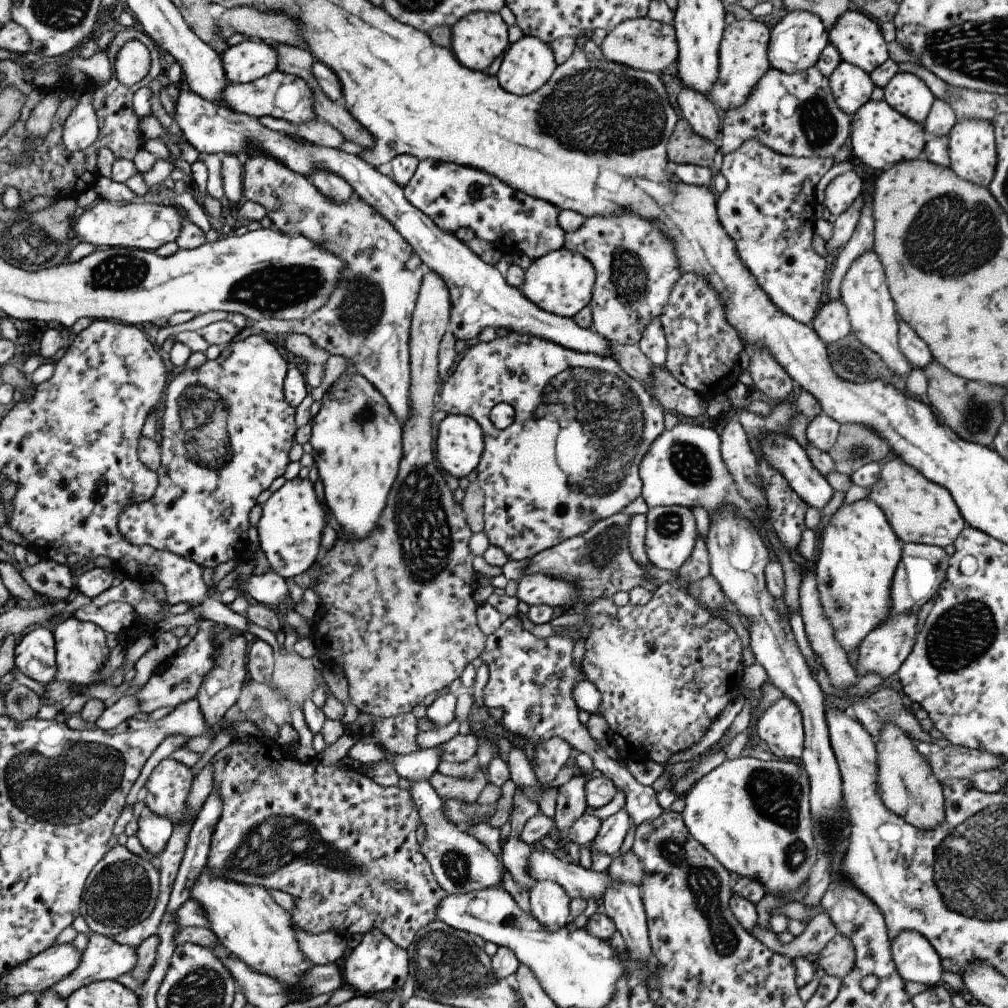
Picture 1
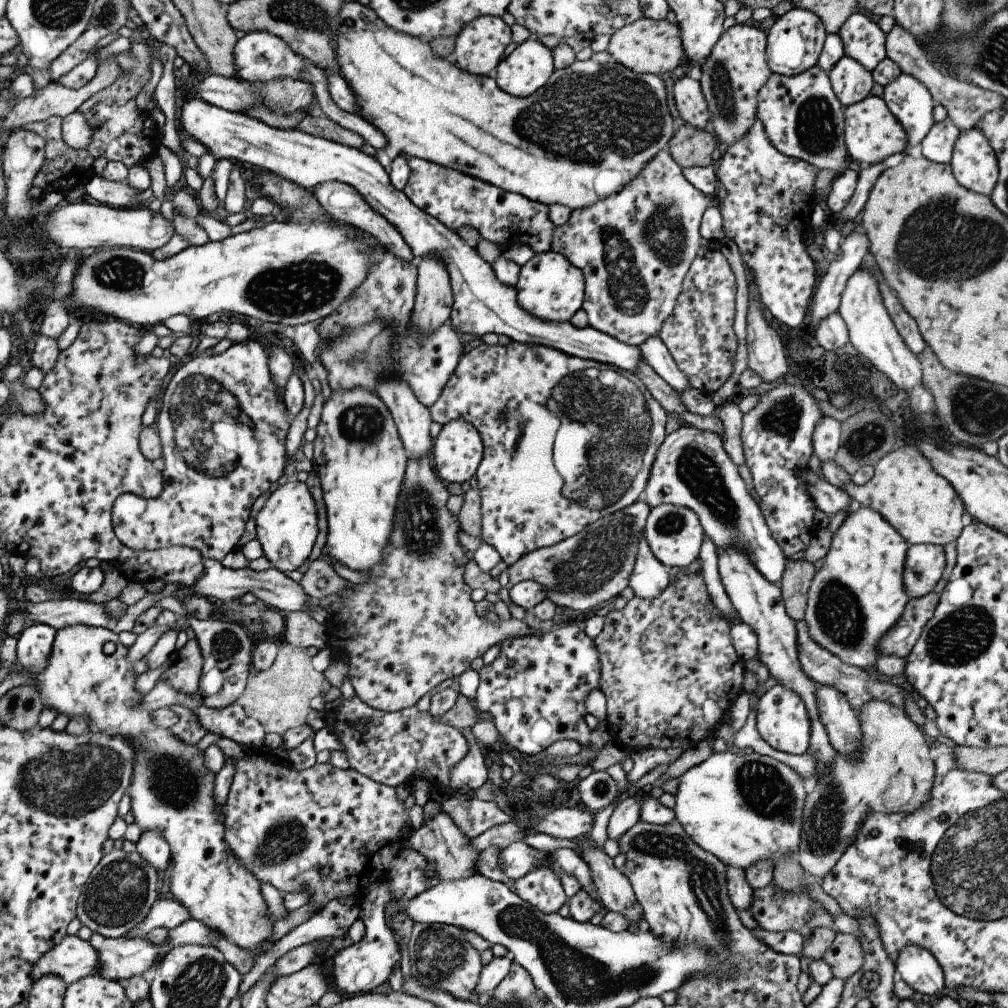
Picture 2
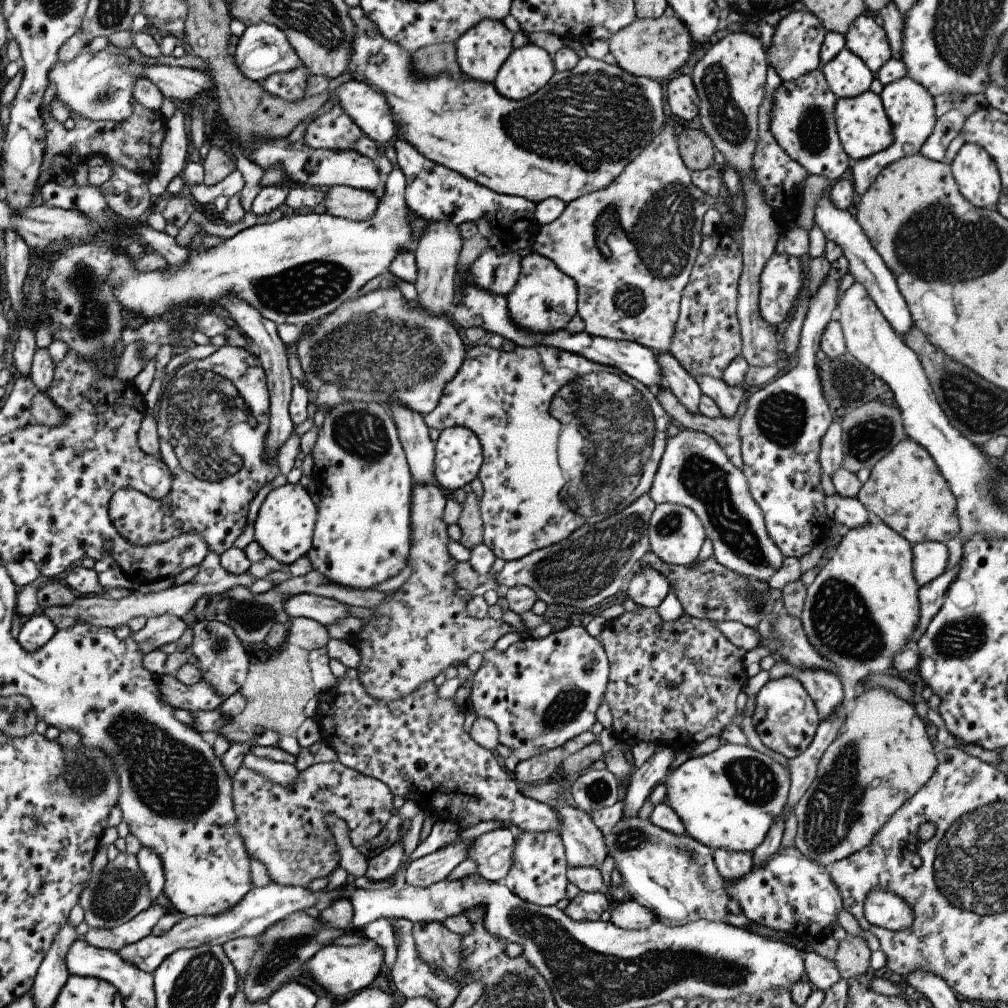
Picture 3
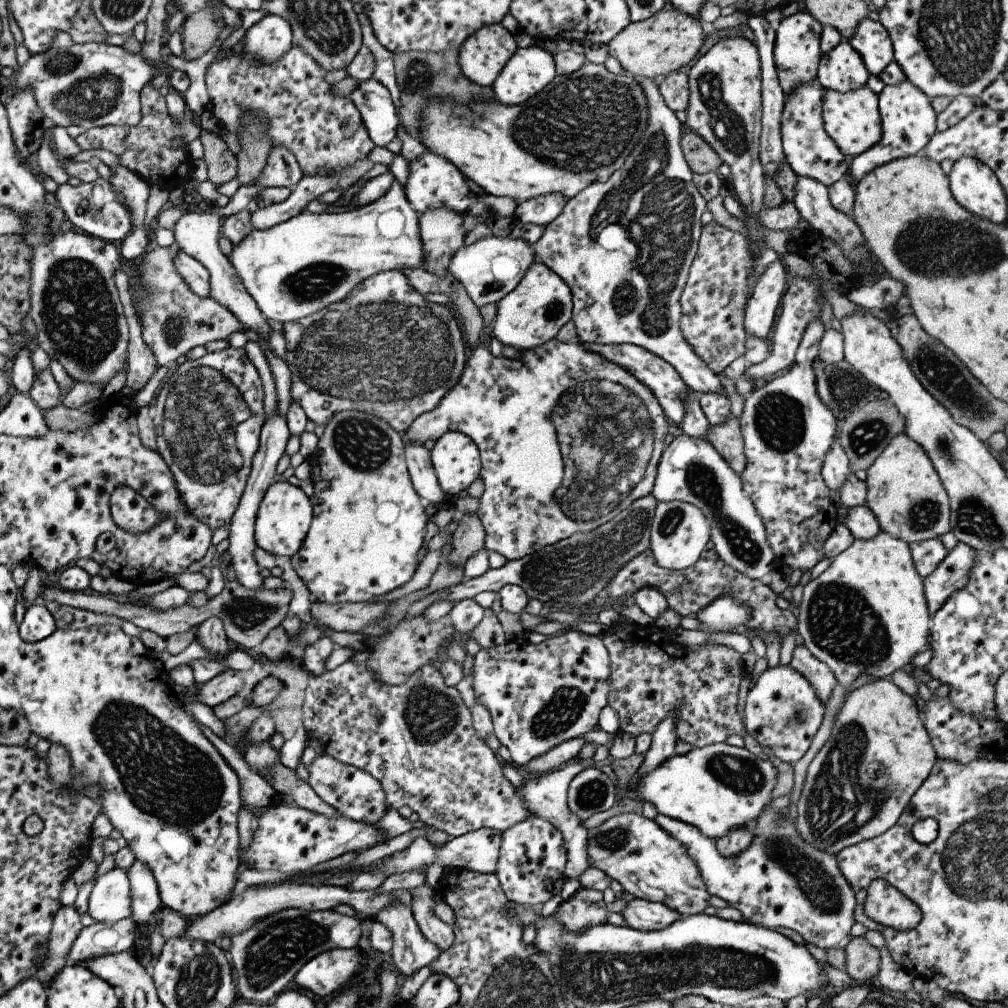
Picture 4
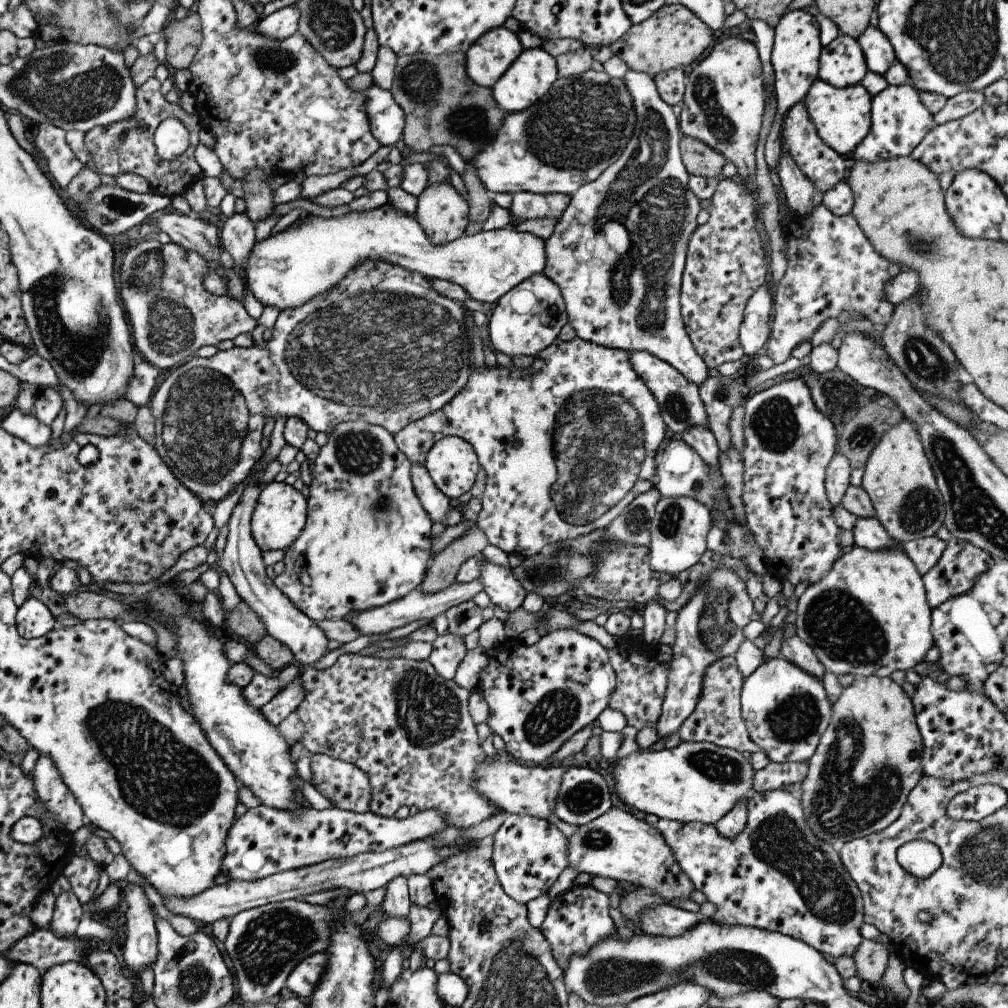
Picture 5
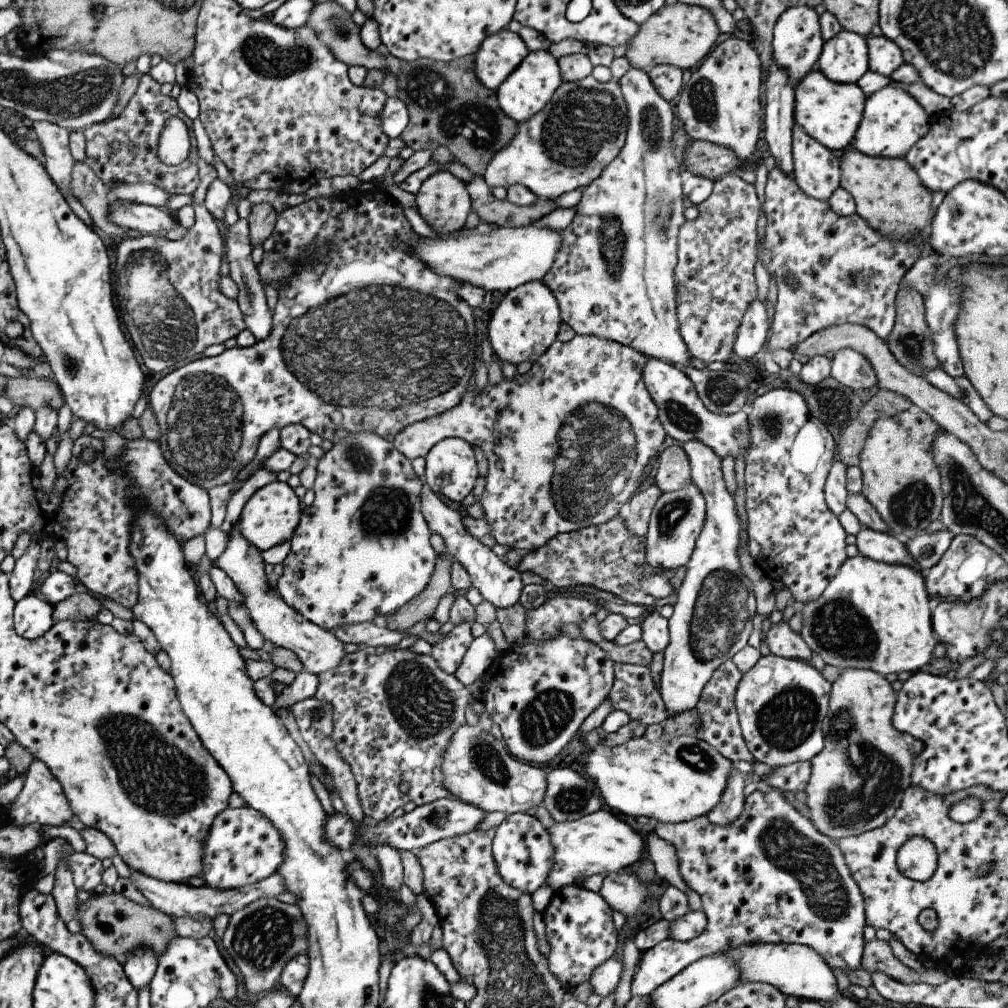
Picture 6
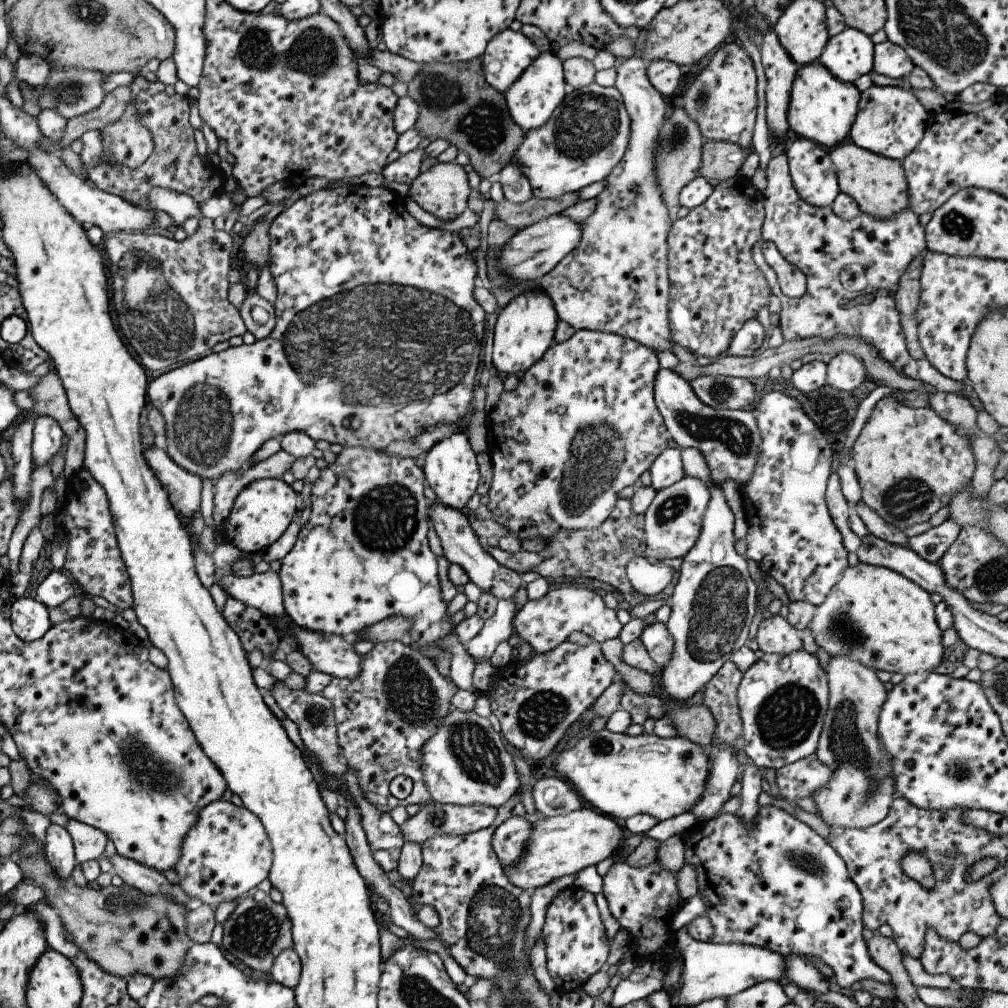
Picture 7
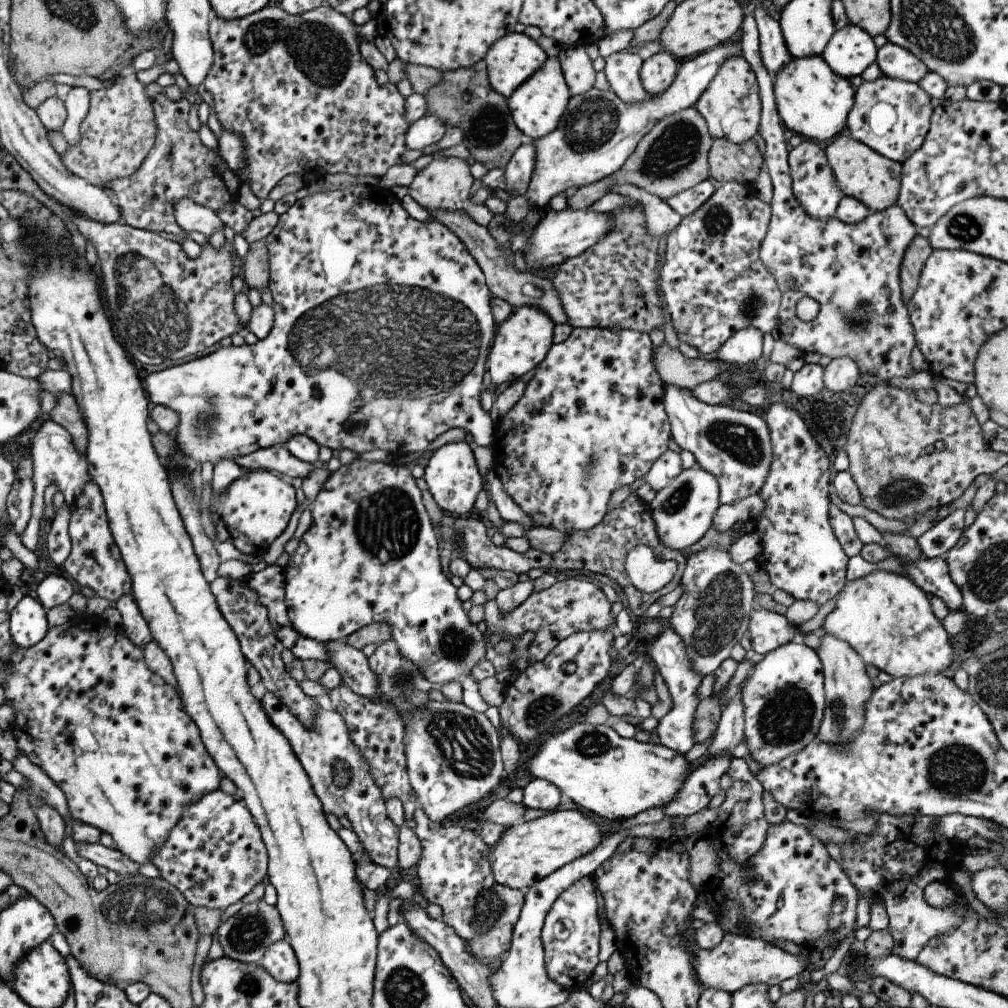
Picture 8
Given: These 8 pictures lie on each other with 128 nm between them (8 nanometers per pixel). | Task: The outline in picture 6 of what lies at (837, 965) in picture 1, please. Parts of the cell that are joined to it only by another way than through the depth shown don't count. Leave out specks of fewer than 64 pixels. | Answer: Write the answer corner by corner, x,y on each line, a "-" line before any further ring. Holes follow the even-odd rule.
870,940
865,945
862,956
862,969
870,972
882,972
902,984
927,983
930,985
940,985
949,980
944,969
921,968
912,970
902,964
894,956
889,942
884,940

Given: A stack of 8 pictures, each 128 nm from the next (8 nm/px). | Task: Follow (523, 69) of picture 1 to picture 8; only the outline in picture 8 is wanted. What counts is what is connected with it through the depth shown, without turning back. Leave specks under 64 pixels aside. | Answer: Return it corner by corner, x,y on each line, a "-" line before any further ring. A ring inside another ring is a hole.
548,57
546,64
542,64
538,72
534,72
529,80
522,82
520,88
516,88
514,94
507,100
515,126
533,141
544,138
546,134
558,128
558,124
567,112
571,97
558,58

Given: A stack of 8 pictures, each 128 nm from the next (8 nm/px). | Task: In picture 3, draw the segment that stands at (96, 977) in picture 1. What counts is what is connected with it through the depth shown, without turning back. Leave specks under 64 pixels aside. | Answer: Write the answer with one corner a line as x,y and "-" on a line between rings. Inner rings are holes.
274,882
265,887
254,886
234,908
221,915
215,917
180,916
180,920
166,934
162,936
150,934
138,942
123,946
116,954
124,963
133,964
140,970
152,974
169,954
178,949
193,949
200,945
220,945
222,947
225,942
238,937
258,937
293,912
304,911
307,908
318,909
322,912
342,889
338,888
329,893
326,893
325,890
312,893
304,887
284,886

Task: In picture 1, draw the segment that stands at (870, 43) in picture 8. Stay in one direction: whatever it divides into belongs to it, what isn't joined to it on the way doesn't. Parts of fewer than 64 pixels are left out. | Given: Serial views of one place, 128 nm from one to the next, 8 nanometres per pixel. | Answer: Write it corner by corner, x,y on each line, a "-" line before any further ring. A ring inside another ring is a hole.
842,61
828,77
836,104
848,116
871,100
874,84
860,67

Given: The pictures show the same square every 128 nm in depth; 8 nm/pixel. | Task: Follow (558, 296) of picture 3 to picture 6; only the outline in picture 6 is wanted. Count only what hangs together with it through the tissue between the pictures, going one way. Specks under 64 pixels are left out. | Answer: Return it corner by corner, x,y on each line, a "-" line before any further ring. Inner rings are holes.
541,280
532,281
504,294
491,314
488,339
493,354
503,363
509,362
515,366
524,362
534,363
557,341
561,323
560,308
550,288

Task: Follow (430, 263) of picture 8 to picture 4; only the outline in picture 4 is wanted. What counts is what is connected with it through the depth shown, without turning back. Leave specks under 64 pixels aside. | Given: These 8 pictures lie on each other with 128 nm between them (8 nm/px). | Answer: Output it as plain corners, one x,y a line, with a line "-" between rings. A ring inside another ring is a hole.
400,271
372,275
358,284
346,300
300,320
284,323
282,335
287,342
292,401
300,403
309,420
317,425
325,426
337,412
357,410
383,418
403,434
415,418
438,406
465,369
466,348
453,314
451,305
426,301
-
230,346
179,364
154,402
156,450
171,468
185,509
200,522
206,523
212,532
222,526
229,529
246,488
253,456
258,450
260,433
267,419
263,402
264,391
256,367
246,356
244,348
235,349

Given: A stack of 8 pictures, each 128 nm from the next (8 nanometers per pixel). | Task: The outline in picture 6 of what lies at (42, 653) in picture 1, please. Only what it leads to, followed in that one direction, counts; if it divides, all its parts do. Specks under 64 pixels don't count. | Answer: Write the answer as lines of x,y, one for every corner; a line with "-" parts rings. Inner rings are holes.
27,595
15,603
13,626
16,634
21,638
38,639
54,626
55,622
52,618
54,607
49,602

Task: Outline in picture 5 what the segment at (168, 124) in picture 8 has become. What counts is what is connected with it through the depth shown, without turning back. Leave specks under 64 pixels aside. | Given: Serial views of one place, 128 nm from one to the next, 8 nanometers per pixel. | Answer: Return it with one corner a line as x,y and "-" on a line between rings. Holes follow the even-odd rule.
153,75
148,78
136,90
136,112
133,118
124,118
109,126
96,126
84,136
84,145
93,162
98,174
116,177
119,174
134,173
142,176
150,184
150,192
174,198
183,196
187,188
194,184
201,176
200,166
196,163
194,154
199,144
201,122
196,113
188,114
179,104
171,104
160,92
161,83
-
166,118
178,118
188,128
188,150
178,156
174,163
166,163
156,157
153,137
155,130
162,120

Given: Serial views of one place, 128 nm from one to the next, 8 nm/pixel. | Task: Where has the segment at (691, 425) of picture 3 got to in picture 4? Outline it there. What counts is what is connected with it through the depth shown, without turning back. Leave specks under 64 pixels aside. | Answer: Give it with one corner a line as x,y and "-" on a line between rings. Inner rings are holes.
732,415
722,424
710,425
707,430
707,439
740,475
745,467
745,454
739,418

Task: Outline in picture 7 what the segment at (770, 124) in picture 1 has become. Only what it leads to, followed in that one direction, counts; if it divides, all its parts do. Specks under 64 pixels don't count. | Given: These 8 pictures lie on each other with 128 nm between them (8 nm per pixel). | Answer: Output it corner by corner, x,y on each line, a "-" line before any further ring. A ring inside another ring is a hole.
806,137
796,138
784,151
788,159
789,173
792,177
794,188
808,204
817,207
830,207
838,193
839,182
837,170
830,158
829,152
824,147
812,142

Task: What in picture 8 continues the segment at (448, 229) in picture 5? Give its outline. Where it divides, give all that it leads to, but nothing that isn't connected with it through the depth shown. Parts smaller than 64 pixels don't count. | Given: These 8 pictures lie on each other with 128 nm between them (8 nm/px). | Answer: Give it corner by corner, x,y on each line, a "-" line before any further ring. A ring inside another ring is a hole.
445,157
434,159
426,168
416,174
416,178
408,187
408,195
428,212
432,210
463,210
470,199
470,189
474,178
470,173
470,165
460,158

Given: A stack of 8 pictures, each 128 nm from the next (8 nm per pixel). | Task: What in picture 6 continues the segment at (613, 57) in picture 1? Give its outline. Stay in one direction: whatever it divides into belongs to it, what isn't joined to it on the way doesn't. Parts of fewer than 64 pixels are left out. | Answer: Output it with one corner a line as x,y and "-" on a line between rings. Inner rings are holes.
678,1
672,6
665,5
661,11
650,16
646,23
640,25
634,40
628,42
626,60
630,67
650,73
654,66
670,65
682,71
696,66
704,56
708,56
719,38
720,28
716,18
702,6
683,4

